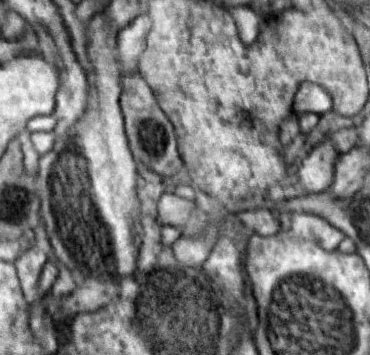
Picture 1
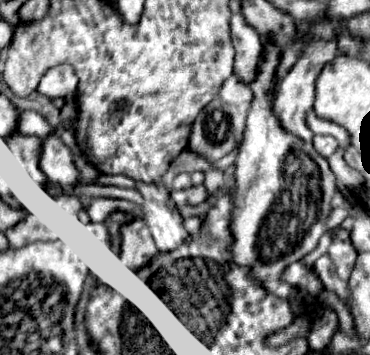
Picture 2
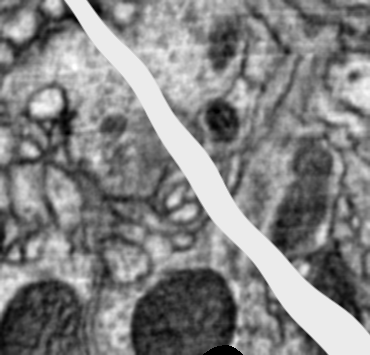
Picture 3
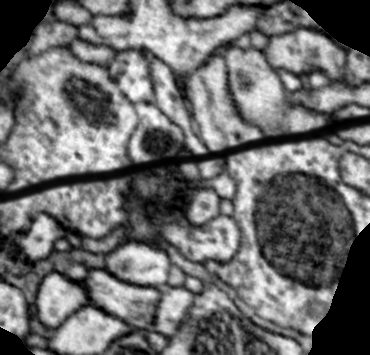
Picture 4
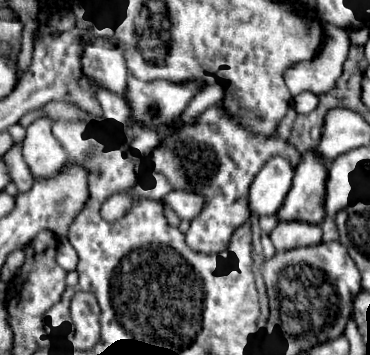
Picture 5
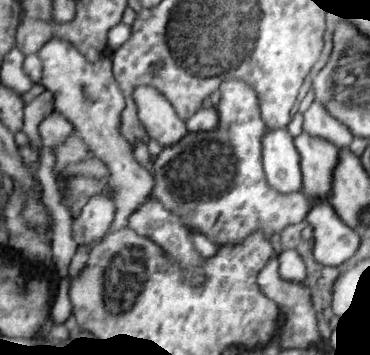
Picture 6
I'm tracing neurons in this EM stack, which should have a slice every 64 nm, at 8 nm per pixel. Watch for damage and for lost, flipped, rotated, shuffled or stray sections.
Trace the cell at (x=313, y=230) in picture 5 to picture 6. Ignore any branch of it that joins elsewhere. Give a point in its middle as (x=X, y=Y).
(x=318, y=122)

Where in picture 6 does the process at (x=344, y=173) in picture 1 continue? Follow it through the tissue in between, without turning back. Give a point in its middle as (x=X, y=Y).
(x=318, y=157)

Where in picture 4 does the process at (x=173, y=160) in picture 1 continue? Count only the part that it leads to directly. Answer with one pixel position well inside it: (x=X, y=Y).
(x=155, y=140)

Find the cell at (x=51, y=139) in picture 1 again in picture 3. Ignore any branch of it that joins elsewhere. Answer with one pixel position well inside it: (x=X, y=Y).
(x=339, y=136)

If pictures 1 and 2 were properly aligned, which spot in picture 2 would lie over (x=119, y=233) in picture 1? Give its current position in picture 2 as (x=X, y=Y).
(x=246, y=227)

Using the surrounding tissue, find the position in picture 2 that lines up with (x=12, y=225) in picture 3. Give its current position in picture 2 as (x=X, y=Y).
(x=0, y=212)

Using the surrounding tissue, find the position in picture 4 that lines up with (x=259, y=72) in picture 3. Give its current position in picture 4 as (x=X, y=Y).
(x=137, y=85)

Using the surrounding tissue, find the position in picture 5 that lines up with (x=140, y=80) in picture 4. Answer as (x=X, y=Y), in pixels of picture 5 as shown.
(x=109, y=66)

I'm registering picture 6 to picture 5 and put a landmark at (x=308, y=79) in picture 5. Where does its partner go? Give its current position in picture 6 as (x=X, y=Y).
(x=287, y=282)

